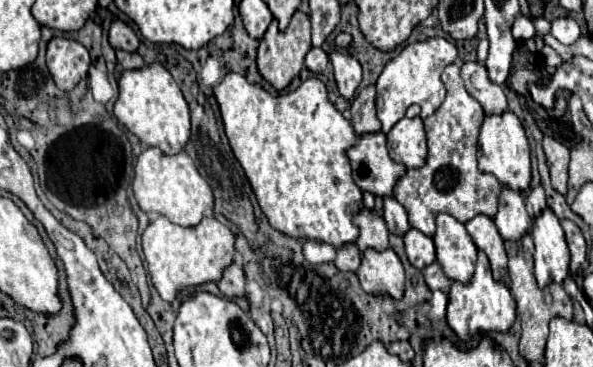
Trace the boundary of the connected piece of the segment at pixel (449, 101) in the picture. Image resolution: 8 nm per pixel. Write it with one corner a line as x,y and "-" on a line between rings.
459,63
447,65
443,69
441,81
445,83
447,97
443,105
425,119
425,133
429,155
427,163
421,169
407,171
393,189
393,197
403,203
411,227
423,231
425,235
435,233
435,217
437,213
449,213
457,221
467,223
475,215
483,213
493,217
497,211
497,197
501,191
501,183
491,173
483,173
477,167
477,135
483,121
483,107
477,99
473,99
459,75

